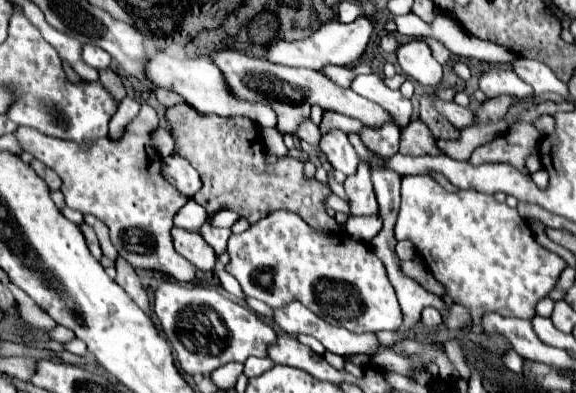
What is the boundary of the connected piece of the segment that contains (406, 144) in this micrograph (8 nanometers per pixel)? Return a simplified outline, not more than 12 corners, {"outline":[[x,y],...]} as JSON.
{"outline":[[421,120],[403,128],[399,152],[439,156],[433,134]]}

